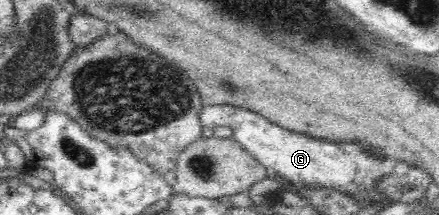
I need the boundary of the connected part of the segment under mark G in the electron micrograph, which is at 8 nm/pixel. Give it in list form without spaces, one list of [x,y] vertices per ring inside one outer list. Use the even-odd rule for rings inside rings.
[[[221,103],[220,105],[203,106],[199,112],[202,126],[215,129],[217,126],[227,126],[233,131],[235,139],[255,160],[270,169],[271,173],[278,173],[287,180],[300,184],[320,184],[333,187],[342,193],[367,190],[383,178],[379,160],[363,152],[359,146],[353,144],[333,144],[325,139],[319,140],[311,134],[297,130],[281,128],[260,114],[242,106]]]

